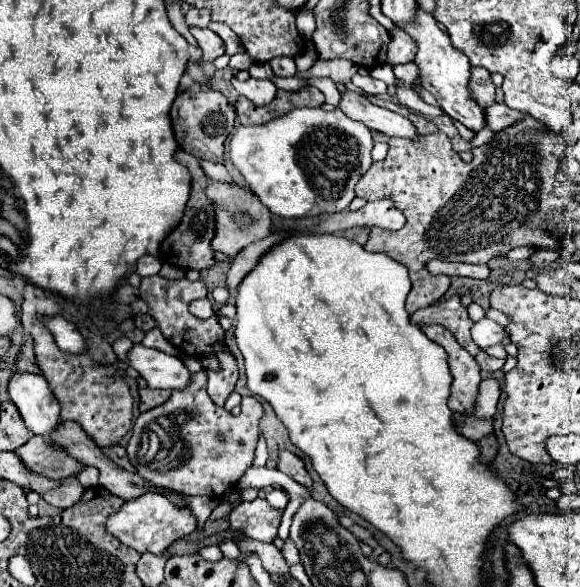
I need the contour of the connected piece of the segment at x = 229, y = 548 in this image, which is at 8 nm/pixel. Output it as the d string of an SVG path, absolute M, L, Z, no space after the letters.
M224 540L224 542L220 542L220 544L218 544L218 548L222 550L222 554L224 554L226 558L240 560L240 550L238 550L238 546L236 546L236 542L234 542L234 540Z

